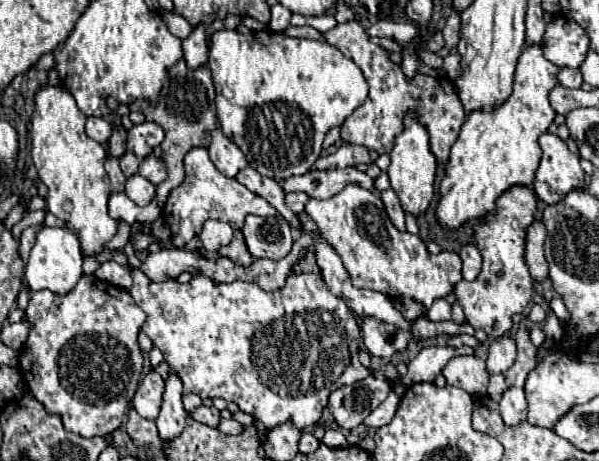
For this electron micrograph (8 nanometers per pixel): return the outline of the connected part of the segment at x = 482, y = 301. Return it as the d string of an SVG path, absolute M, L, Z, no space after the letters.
M512 186L502 192L496 200L496 210L488 212L476 226L474 238L482 254L482 270L472 282L456 282L454 294L462 306L466 320L474 328L482 328L488 338L498 338L510 332L512 316L524 312L526 304L532 300L534 280L524 262L526 230L536 220L536 192L530 186Z

